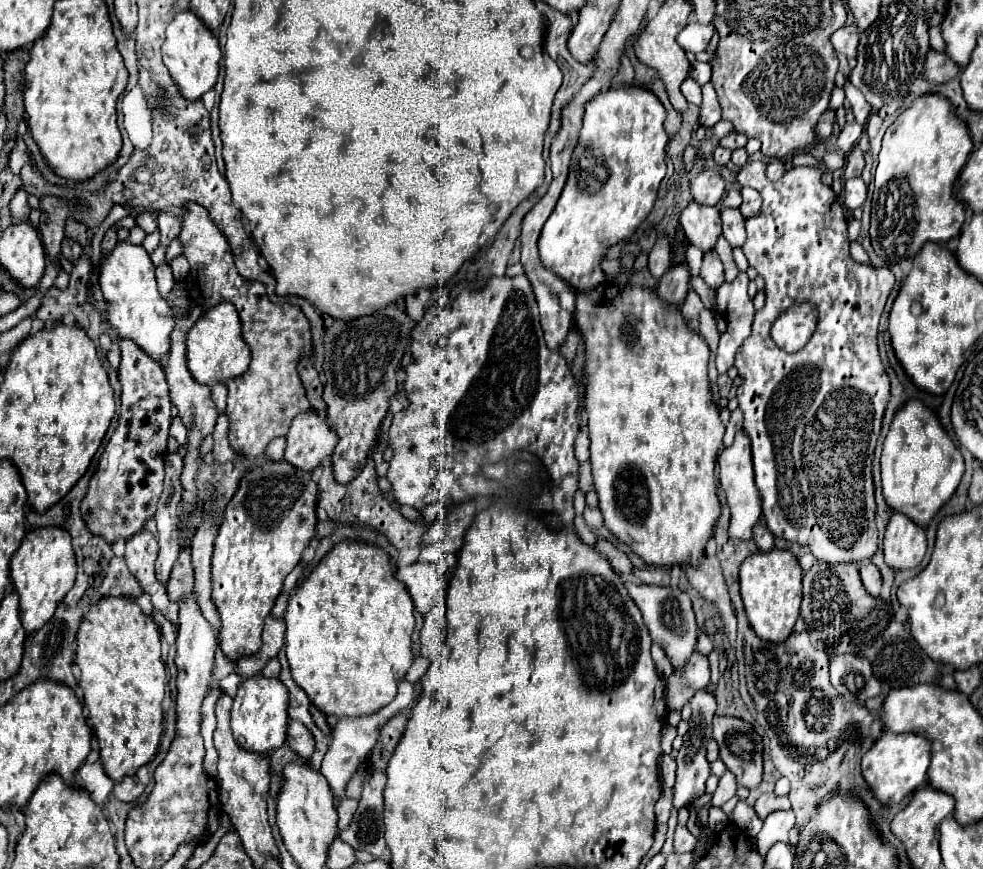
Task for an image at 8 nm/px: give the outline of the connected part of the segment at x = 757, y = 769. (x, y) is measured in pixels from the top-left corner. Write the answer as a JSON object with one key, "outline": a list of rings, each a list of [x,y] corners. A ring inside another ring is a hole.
{"outline":[[[715,716],[713,738],[719,742],[719,758],[735,774],[737,784],[757,788],[763,776],[761,736],[739,718]]]}

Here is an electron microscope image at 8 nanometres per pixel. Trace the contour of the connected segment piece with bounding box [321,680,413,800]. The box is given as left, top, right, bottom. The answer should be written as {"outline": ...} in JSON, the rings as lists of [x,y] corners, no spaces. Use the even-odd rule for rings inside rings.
{"outline":[[[401,680],[399,684],[399,692],[395,696],[395,700],[391,704],[387,704],[385,708],[381,708],[381,712],[375,712],[373,716],[357,716],[357,718],[341,718],[331,734],[331,746],[323,758],[323,764],[321,764],[321,774],[327,778],[329,782],[329,788],[333,792],[335,798],[343,800],[345,798],[345,788],[347,788],[347,782],[351,780],[351,776],[355,774],[355,770],[361,766],[361,762],[367,758],[367,754],[373,750],[373,744],[377,742],[377,736],[379,736],[379,730],[381,726],[391,718],[395,716],[399,710],[403,710],[405,706],[409,706],[413,700],[413,686],[407,682],[407,680]]]}

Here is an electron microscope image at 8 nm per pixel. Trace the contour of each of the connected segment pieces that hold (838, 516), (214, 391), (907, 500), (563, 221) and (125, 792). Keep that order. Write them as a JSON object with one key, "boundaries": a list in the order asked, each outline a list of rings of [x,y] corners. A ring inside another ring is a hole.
{"boundaries":[[[[751,160],[743,166],[743,170],[737,176],[741,186],[751,186],[755,190],[759,190],[759,194],[763,196],[763,206],[761,212],[757,216],[747,218],[747,242],[743,244],[743,252],[749,260],[749,266],[753,266],[763,278],[765,278],[765,306],[761,312],[757,312],[755,322],[753,322],[753,332],[751,336],[741,344],[737,356],[735,356],[735,368],[739,370],[739,376],[743,378],[743,384],[737,388],[737,400],[739,400],[739,408],[745,414],[745,424],[743,430],[747,432],[747,436],[751,438],[751,446],[753,446],[753,464],[755,464],[755,482],[757,488],[763,496],[763,516],[767,522],[767,528],[779,536],[785,538],[787,542],[799,542],[801,546],[809,546],[813,556],[819,560],[825,560],[829,564],[841,564],[841,562],[853,562],[859,564],[863,560],[869,560],[873,556],[873,552],[877,550],[877,528],[875,528],[875,496],[873,496],[873,476],[871,476],[871,458],[873,458],[873,450],[875,450],[875,442],[879,438],[879,430],[881,430],[881,420],[883,420],[883,412],[885,406],[889,402],[889,376],[883,370],[881,364],[881,356],[879,356],[879,348],[877,348],[877,326],[879,326],[879,318],[881,312],[885,308],[887,296],[893,290],[895,284],[895,276],[889,268],[873,268],[873,266],[863,266],[859,262],[855,262],[849,254],[849,236],[847,236],[847,218],[845,218],[845,210],[839,202],[839,196],[833,192],[831,186],[825,186],[821,182],[821,170],[813,168],[813,166],[793,166],[779,182],[771,182],[765,174],[765,162],[761,160]],[[795,302],[815,302],[819,308],[819,324],[817,330],[813,334],[813,338],[807,342],[807,346],[801,352],[789,354],[785,350],[781,350],[769,336],[769,330],[775,322],[775,318],[785,312],[791,304]]],[[[215,384],[211,386],[211,400],[215,402],[219,412],[225,412],[225,398],[227,398],[227,388],[225,384]]],[[[909,400],[897,410],[881,454],[881,484],[887,506],[927,528],[931,518],[955,494],[965,472],[963,456],[941,428],[937,416],[919,400]]],[[[621,86],[617,90],[611,88],[607,92],[597,94],[585,106],[583,128],[579,134],[579,144],[573,152],[573,164],[569,180],[565,184],[565,192],[561,194],[561,200],[557,202],[539,236],[539,254],[543,266],[565,282],[569,282],[573,290],[589,292],[605,284],[605,272],[601,268],[601,262],[607,250],[617,242],[633,236],[639,224],[653,210],[659,184],[667,172],[665,148],[669,138],[665,134],[663,122],[665,108],[659,98],[653,92],[637,86]]],[[[125,776],[121,782],[115,782],[113,794],[121,802],[133,802],[133,800],[137,800],[141,796],[143,790],[145,790],[145,786],[139,782],[137,776]]]]}

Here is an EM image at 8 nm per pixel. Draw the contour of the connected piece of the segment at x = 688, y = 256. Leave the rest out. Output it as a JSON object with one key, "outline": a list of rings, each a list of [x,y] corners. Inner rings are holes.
{"outline":[[[687,246],[687,250],[685,250],[685,262],[689,266],[691,276],[699,276],[701,260],[703,260],[703,252],[697,246]]]}

